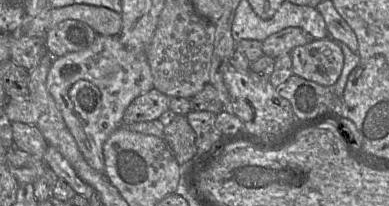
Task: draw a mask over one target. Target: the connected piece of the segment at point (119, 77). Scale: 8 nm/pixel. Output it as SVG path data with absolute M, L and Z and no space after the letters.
M97 35L94 42L82 51L54 58L46 84L85 161L100 173L105 173L103 156L105 141L117 128L122 126L124 112L130 103L154 88L153 76L145 51L130 50L119 41L117 36L103 35Z

